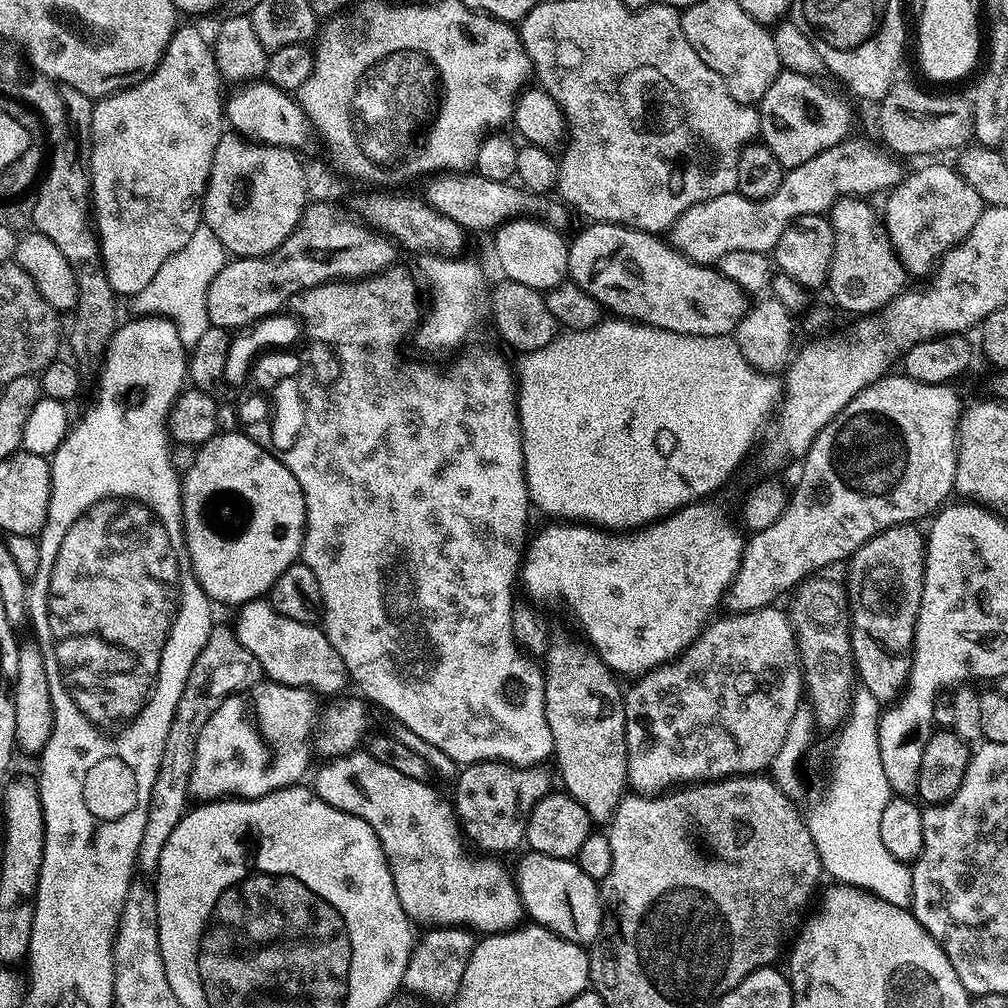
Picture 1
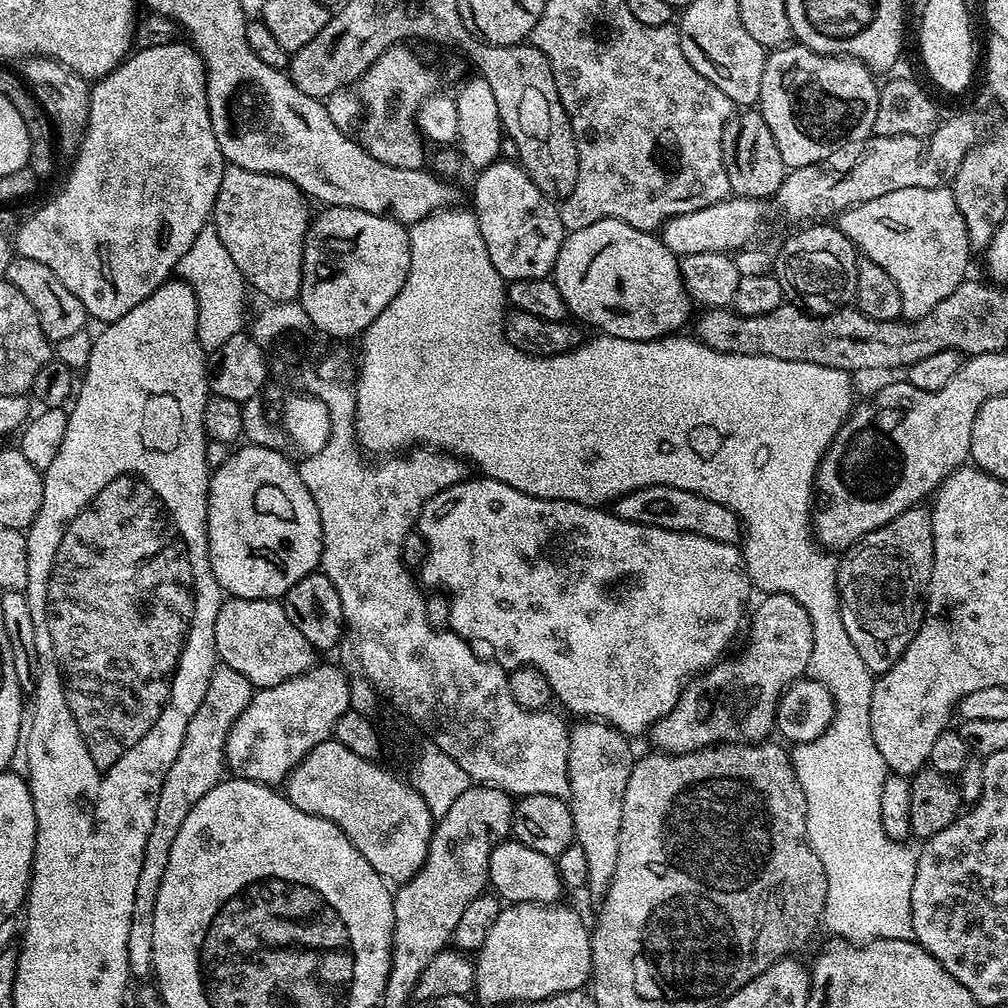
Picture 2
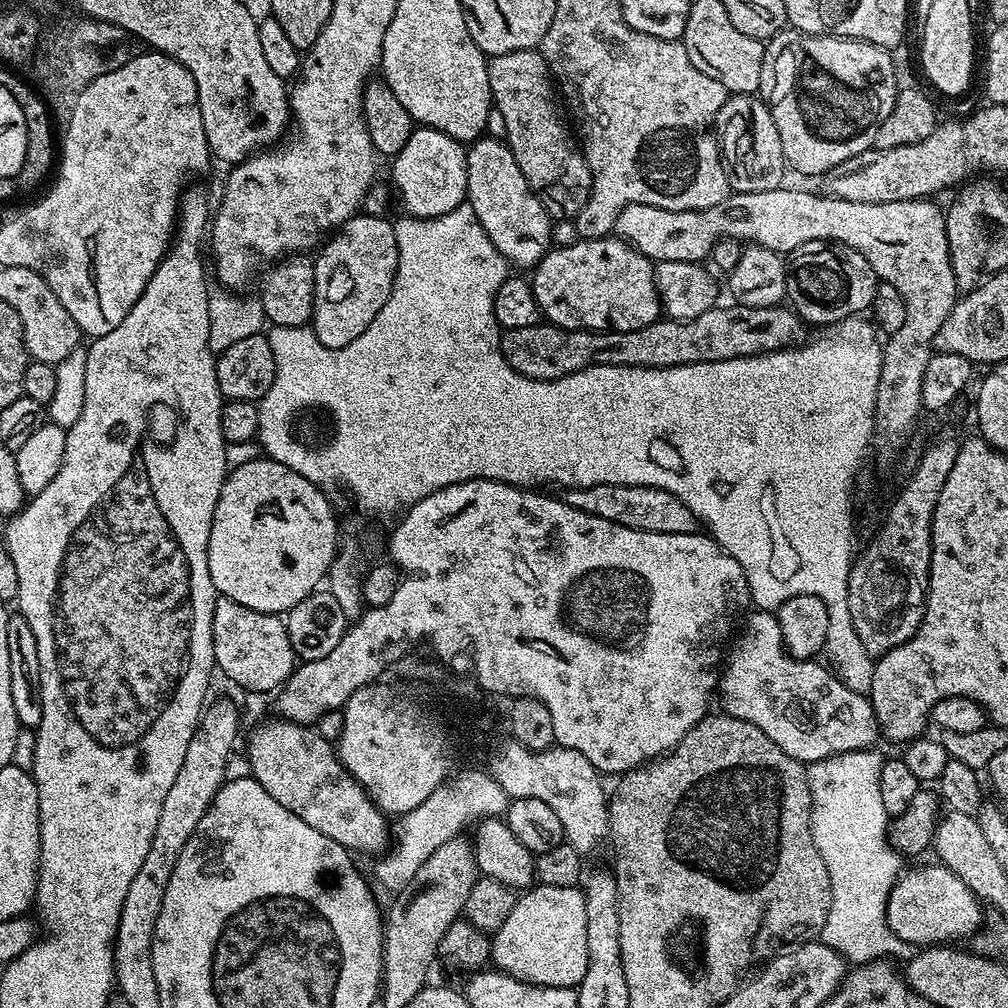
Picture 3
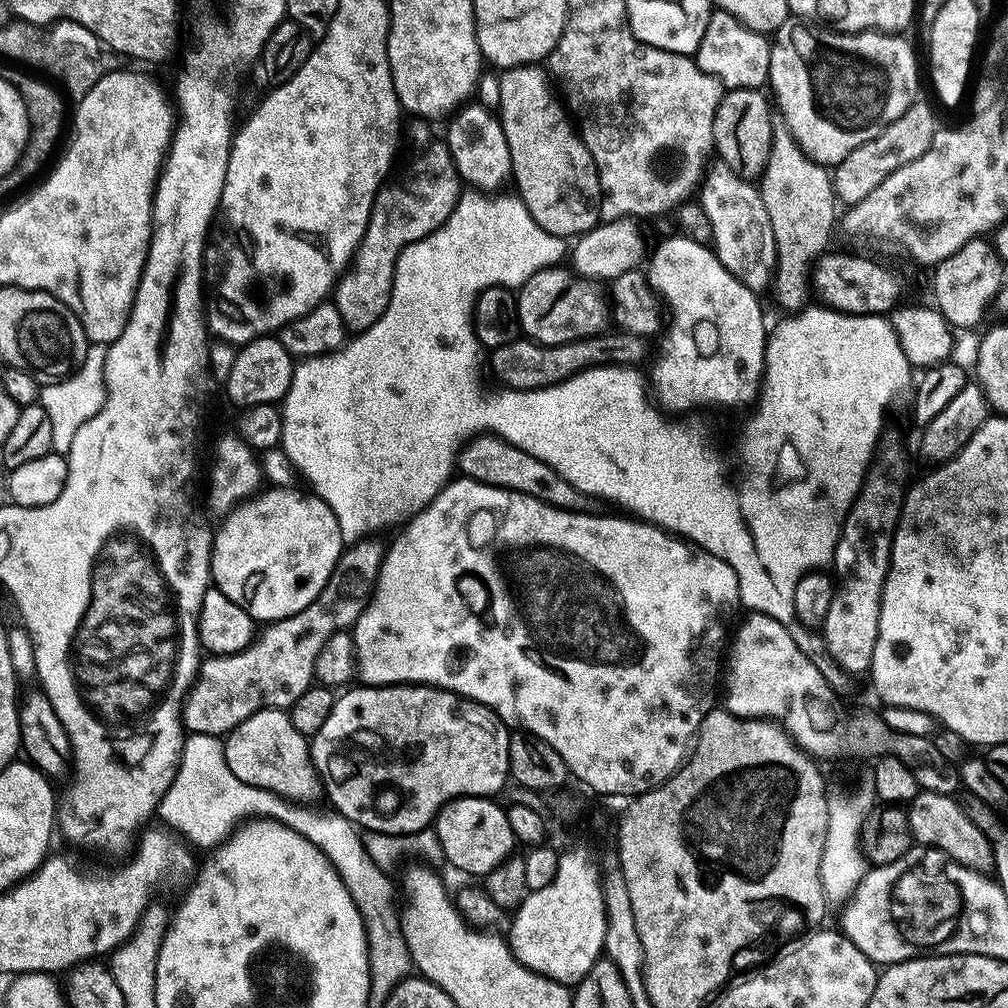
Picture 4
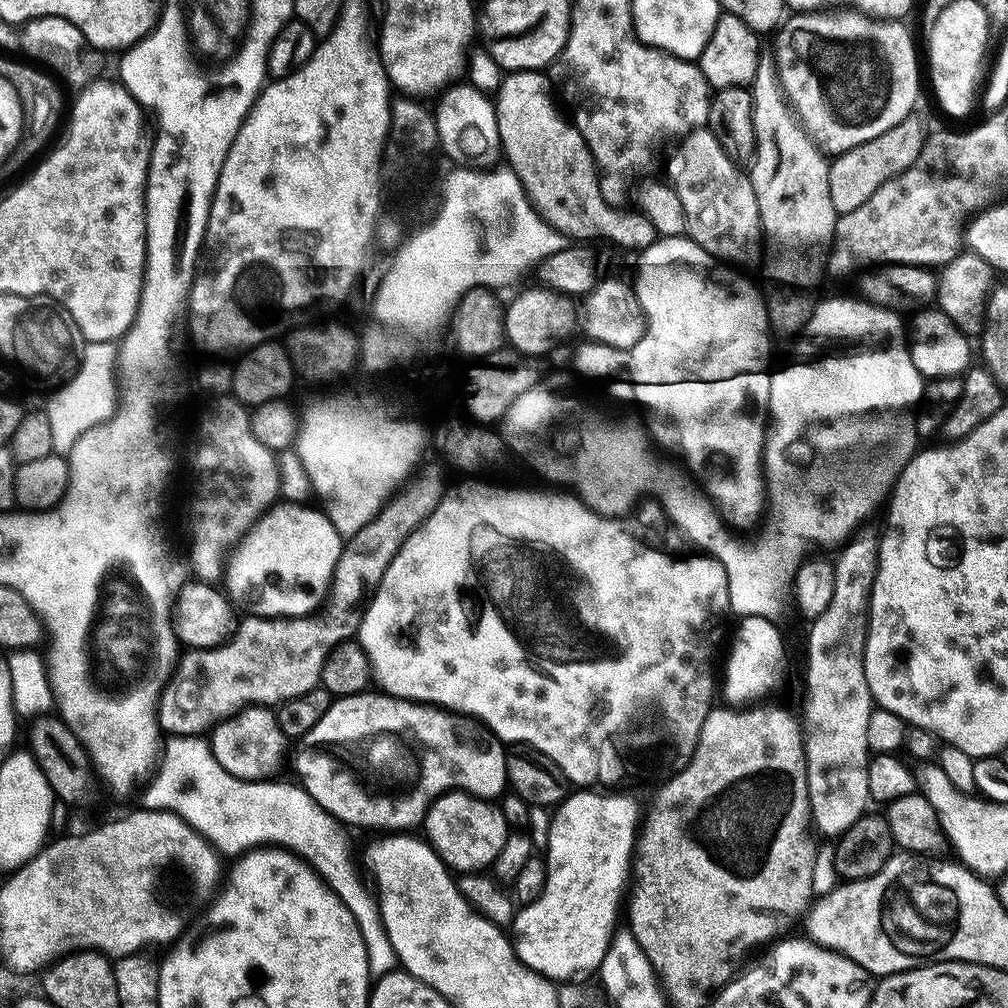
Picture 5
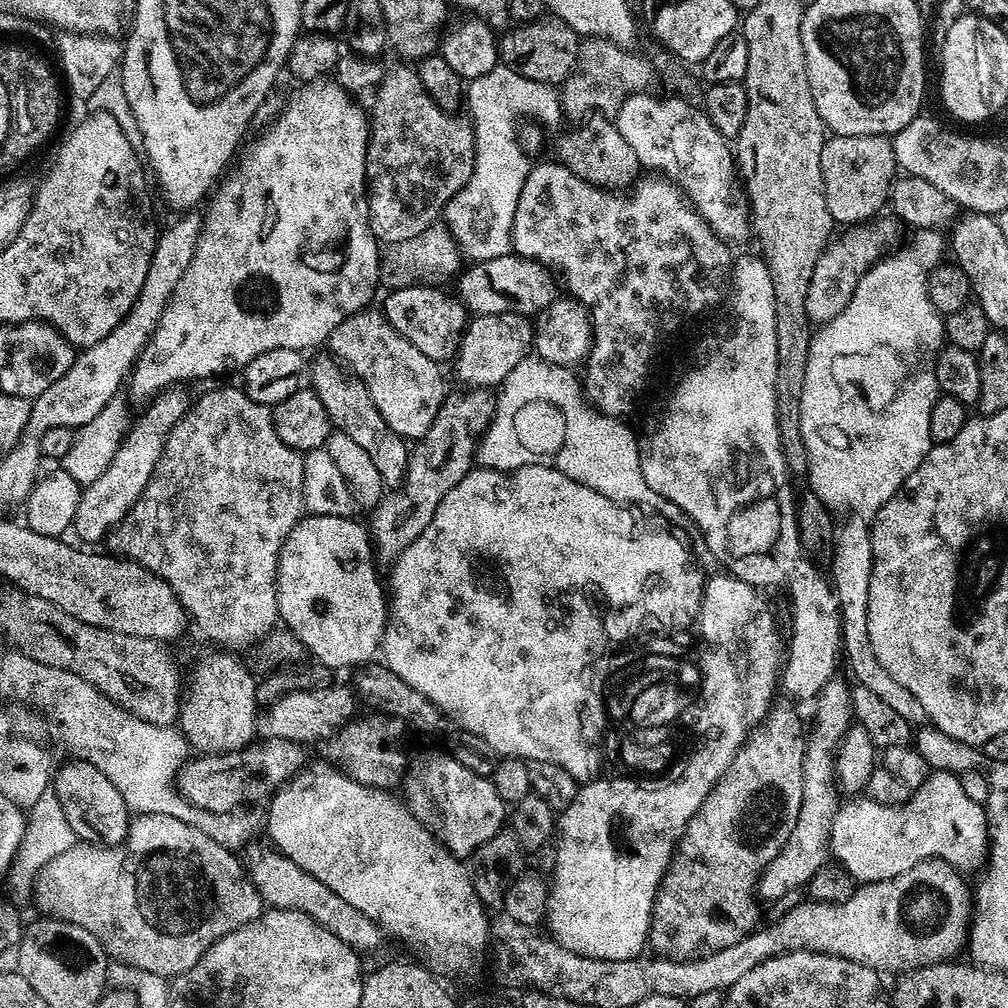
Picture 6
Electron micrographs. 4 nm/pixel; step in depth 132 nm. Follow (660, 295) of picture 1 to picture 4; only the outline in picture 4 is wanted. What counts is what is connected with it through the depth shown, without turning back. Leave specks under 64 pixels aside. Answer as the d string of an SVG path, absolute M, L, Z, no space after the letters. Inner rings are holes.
M544 268L519 285L516 301L520 331L538 344L565 344L581 340L583 336L601 335L609 327L609 297L605 293L603 296L592 280L581 278L575 271L565 268Z

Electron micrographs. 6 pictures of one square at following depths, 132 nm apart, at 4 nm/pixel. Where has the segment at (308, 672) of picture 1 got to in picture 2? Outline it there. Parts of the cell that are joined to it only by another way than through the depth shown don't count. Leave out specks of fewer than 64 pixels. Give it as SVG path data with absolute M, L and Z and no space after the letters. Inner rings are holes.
M234 596L225 599L214 622L214 642L219 663L238 670L257 689L273 688L303 672L309 672L317 663L318 652L288 619L279 599L251 600Z

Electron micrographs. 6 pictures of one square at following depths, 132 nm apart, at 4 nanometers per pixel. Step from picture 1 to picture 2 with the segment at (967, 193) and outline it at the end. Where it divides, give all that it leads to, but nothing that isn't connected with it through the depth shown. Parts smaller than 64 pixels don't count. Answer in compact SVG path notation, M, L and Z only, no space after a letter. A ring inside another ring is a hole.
M951 187L890 190L890 194L882 194L882 198L870 198L870 202L862 202L841 212L838 227L867 259L882 266L882 270L894 278L894 286L898 286L898 294L902 298L905 321L917 320L927 312L933 312L938 302L942 302L942 298L950 298L950 294L954 294L956 287L966 279L964 271L968 268L970 253L968 231Z

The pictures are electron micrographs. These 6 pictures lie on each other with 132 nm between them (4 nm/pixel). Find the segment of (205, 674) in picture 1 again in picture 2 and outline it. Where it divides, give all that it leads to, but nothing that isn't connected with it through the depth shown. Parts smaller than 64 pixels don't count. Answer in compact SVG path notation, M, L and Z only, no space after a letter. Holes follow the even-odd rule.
M217 667L210 678L210 686L206 686L206 698L202 706L190 718L186 726L186 738L182 738L182 750L178 750L178 758L174 758L174 766L166 774L162 782L162 790L158 794L158 810L154 810L154 826L150 829L150 838L146 838L146 854L142 854L142 870L138 874L138 890L134 890L134 914L130 918L130 942L128 943L128 971L133 977L149 975L152 972L152 955L154 954L154 906L158 898L158 886L162 886L162 874L166 874L166 862L170 862L170 846L174 846L174 838L178 838L178 830L182 830L182 822L186 822L186 814L198 806L201 798L206 798L210 790L226 776L224 763L224 747L226 738L234 726L234 722L250 706L254 685L238 670Z

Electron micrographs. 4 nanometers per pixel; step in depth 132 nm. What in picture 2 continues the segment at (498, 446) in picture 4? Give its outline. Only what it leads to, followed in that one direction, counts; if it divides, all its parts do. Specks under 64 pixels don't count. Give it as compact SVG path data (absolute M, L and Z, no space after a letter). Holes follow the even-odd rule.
M649 484L647 488L625 492L614 502L614 514L631 524L652 524L662 530L693 532L723 544L739 545L742 540L742 521L735 512L718 502L710 502L710 498L665 484Z

